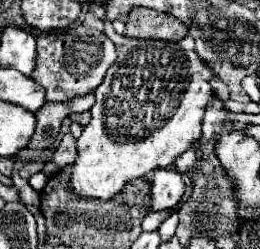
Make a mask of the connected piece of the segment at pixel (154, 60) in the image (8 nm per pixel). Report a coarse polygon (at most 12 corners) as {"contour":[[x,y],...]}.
{"contour":[[104,33],[70,177],[110,199],[200,139],[216,77],[178,43]]}

